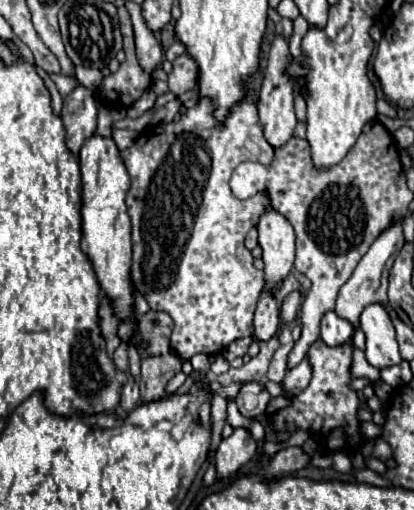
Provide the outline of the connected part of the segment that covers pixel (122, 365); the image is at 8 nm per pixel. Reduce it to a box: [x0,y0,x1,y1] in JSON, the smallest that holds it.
[112,343,128,373]

